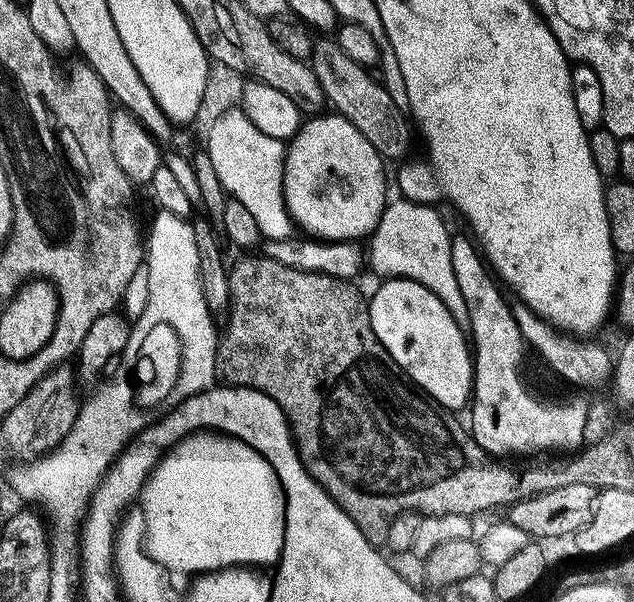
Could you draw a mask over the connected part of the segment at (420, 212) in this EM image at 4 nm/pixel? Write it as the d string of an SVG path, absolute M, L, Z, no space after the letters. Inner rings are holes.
M397 198L390 201L386 212L382 214L378 228L372 234L367 246L367 262L380 279L393 278L411 279L421 284L449 310L464 330L469 325L469 310L466 307L465 296L458 286L454 275L452 254L452 231L449 232L442 216L433 206L421 206L407 199Z

